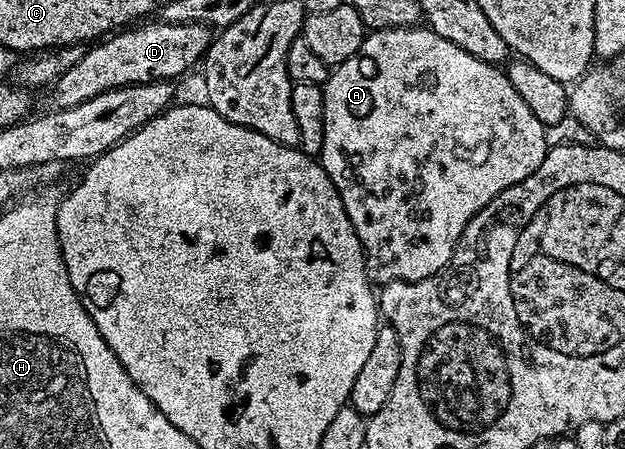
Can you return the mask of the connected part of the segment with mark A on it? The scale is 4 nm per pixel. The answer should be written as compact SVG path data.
M412 27L409 29L377 29L368 32L363 38L361 47L349 59L334 66L333 72L323 86L325 95L325 143L321 154L321 164L329 175L333 187L341 195L341 203L345 203L345 211L349 215L349 223L353 223L353 231L357 231L357 239L363 248L367 277L372 286L382 287L394 281L420 281L440 273L451 262L453 251L465 231L465 227L477 215L477 211L492 201L501 191L521 183L545 159L549 148L548 130L525 107L525 99L513 91L513 83L509 83L506 72L502 68L485 63L469 51L461 51L457 43L449 43L449 39L441 39L432 29Z

